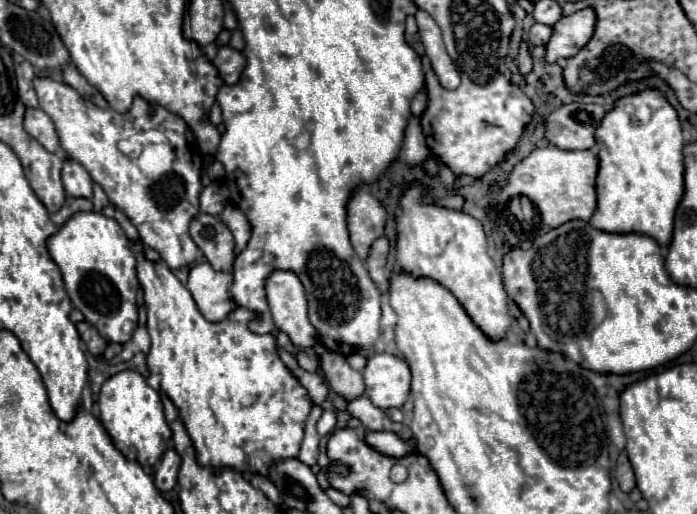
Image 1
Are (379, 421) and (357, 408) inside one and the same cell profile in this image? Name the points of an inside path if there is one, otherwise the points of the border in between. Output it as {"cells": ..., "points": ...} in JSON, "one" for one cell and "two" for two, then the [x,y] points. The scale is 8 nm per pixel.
{"cells":"one","points":[[370,411]]}

